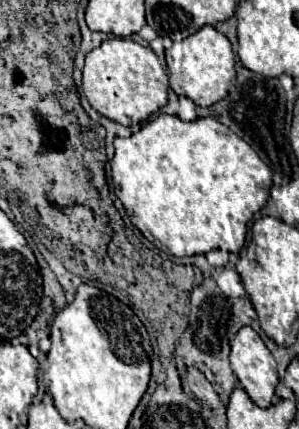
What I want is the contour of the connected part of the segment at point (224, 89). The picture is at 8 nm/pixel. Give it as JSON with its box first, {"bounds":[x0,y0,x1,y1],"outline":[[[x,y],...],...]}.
{"bounds":[165,26,235,106],"outline":[[[205,26],[189,38],[175,42],[169,50],[165,50],[171,90],[177,96],[191,98],[197,106],[211,106],[223,100],[229,92],[229,84],[235,78],[235,54],[231,42],[217,32],[213,26]]]}

